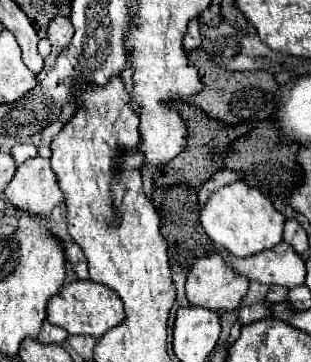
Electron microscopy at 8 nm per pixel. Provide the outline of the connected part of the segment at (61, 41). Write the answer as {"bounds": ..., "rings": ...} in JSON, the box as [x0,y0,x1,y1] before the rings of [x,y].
{"bounds":[46,17,74,67],"rings":[[[56,17],[50,21],[48,25],[48,39],[52,43],[52,51],[50,55],[46,57],[46,65],[52,67],[54,65],[54,59],[58,57],[58,53],[70,45],[70,39],[74,35],[74,27],[70,23],[68,17]]]}

